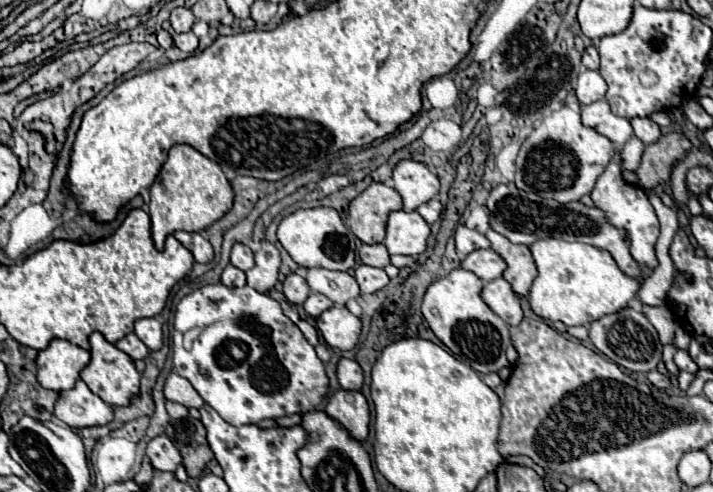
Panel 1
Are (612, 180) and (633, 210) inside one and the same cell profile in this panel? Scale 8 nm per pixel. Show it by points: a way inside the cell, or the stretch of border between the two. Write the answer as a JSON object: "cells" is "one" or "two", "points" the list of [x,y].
{"cells":"one","points":[[629,209]]}

